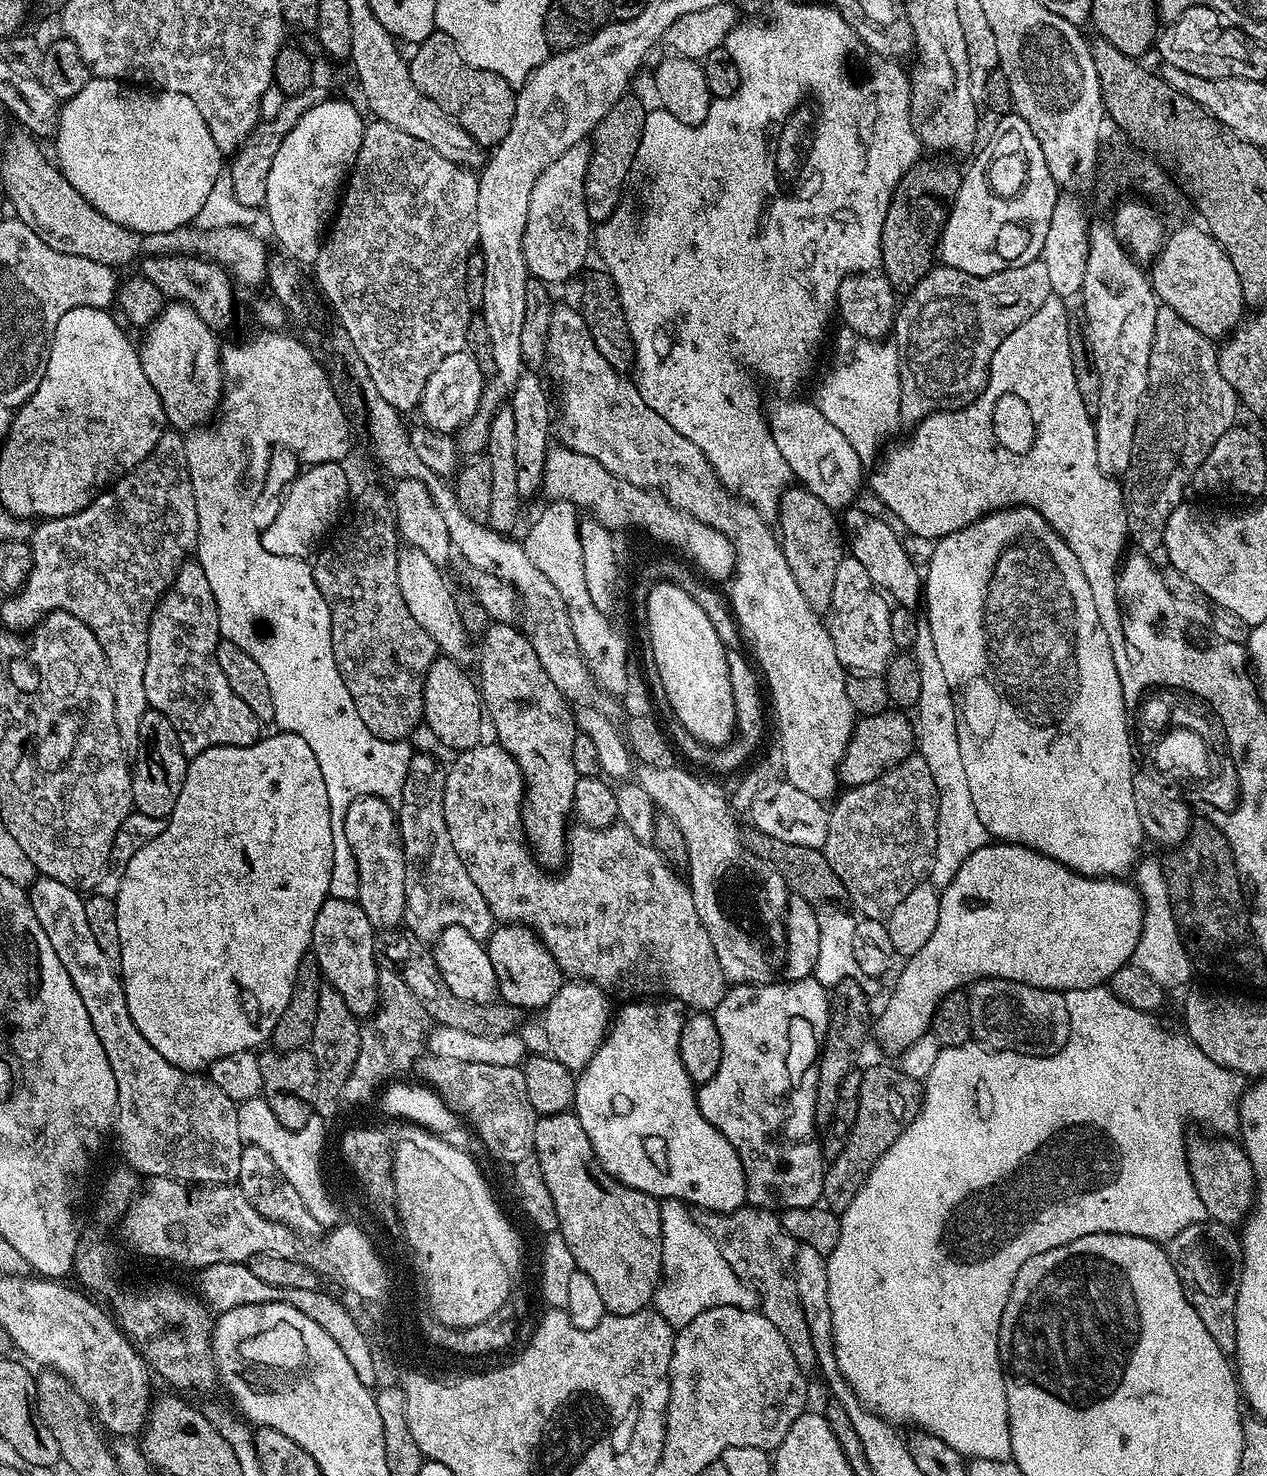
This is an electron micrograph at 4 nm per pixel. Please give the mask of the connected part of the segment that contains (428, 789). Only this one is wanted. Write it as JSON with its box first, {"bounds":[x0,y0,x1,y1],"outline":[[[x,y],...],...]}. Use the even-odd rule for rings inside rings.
{"bounds":[398,755,494,942],"outline":[[[413,755],[400,791],[398,827],[400,842],[404,845],[404,861],[406,862],[406,908],[403,927],[409,928],[418,939],[432,942],[442,934],[444,928],[462,926],[470,930],[474,938],[484,942],[492,935],[494,921],[486,898],[482,898],[482,890],[478,890],[470,874],[466,874],[466,866],[462,866],[462,858],[458,858],[450,842],[450,834],[446,830],[446,818],[444,817],[444,773],[445,769],[442,764],[440,768],[439,762],[434,757]]]}

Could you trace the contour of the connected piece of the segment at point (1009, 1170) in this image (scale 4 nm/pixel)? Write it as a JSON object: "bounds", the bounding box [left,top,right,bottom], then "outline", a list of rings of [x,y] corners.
{"bounds":[826,986,1246,1460],"outline":[[[1101,986],[1099,988],[1071,988],[1064,993],[1066,998],[1066,1014],[1070,1014],[1070,1038],[1062,1050],[1058,1050],[1053,1056],[1023,1056],[1017,1052],[998,1052],[989,1050],[979,1042],[969,1042],[962,1046],[953,1048],[941,1047],[938,1058],[935,1059],[934,1066],[930,1069],[930,1074],[922,1081],[922,1099],[920,1102],[920,1113],[906,1126],[906,1130],[882,1154],[882,1158],[870,1170],[866,1182],[854,1194],[854,1202],[850,1202],[848,1209],[840,1216],[840,1237],[838,1246],[826,1257],[828,1261],[828,1289],[830,1290],[830,1314],[832,1315],[832,1329],[834,1330],[834,1346],[836,1347],[836,1357],[838,1358],[838,1368],[846,1378],[846,1382],[854,1390],[854,1394],[870,1409],[876,1416],[891,1422],[893,1425],[912,1424],[917,1429],[930,1433],[931,1436],[942,1438],[946,1446],[954,1446],[966,1458],[981,1460],[990,1458],[991,1460],[1012,1460],[1012,1443],[1010,1442],[1010,1426],[1008,1425],[1008,1407],[1006,1406],[1006,1386],[1004,1385],[1004,1367],[1000,1361],[1000,1347],[998,1338],[1000,1337],[1000,1327],[1002,1326],[1002,1310],[1006,1310],[1006,1302],[1010,1302],[1010,1290],[1014,1286],[1014,1278],[1018,1278],[1018,1270],[1034,1254],[1046,1254],[1046,1250],[1054,1250],[1054,1246],[1066,1246],[1066,1242],[1074,1242],[1074,1238],[1086,1238],[1086,1234],[1130,1234],[1138,1238],[1155,1240],[1157,1242],[1167,1242],[1174,1238],[1186,1226],[1191,1224],[1203,1224],[1209,1219],[1209,1214],[1202,1206],[1202,1198],[1198,1198],[1198,1190],[1194,1190],[1192,1175],[1188,1169],[1188,1153],[1186,1151],[1186,1135],[1184,1136],[1184,1123],[1192,1119],[1196,1124],[1205,1124],[1212,1134],[1232,1134],[1240,1126],[1240,1098],[1246,1091],[1245,1077],[1232,1069],[1226,1069],[1211,1061],[1188,1038],[1179,1032],[1167,1032],[1162,1025],[1156,1021],[1157,1017],[1151,1012],[1134,1010],[1134,1006],[1126,1006],[1112,993],[1111,987]]]}

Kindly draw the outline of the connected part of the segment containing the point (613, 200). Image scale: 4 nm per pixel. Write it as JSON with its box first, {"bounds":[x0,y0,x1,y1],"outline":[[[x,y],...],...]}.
{"bounds":[584,94,649,225],"outline":[[[625,94],[611,106],[609,113],[591,132],[592,160],[588,164],[584,179],[584,212],[587,221],[594,222],[593,225],[604,223],[621,207],[620,191],[623,190],[632,168],[634,172],[636,151],[648,113],[649,109],[644,108],[638,97]]]}

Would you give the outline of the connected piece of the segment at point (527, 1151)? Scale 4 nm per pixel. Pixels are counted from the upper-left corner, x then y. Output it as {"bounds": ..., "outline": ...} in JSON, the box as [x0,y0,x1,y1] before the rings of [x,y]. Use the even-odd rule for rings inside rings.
{"bounds":[411,1054,538,1166],"outline":[[[422,1054],[414,1061],[411,1075],[417,1081],[431,1087],[440,1096],[442,1102],[449,1107],[456,1117],[484,1143],[488,1152],[496,1152],[496,1156],[505,1166],[522,1162],[522,1158],[533,1155],[534,1126],[538,1119],[536,1111],[530,1106],[530,1098],[526,1098],[526,1078],[517,1066],[486,1066],[482,1062],[450,1062],[450,1058],[438,1058],[431,1054]]]}

